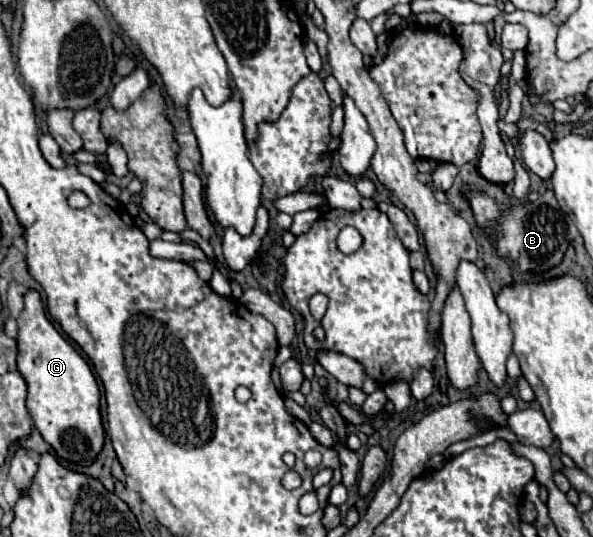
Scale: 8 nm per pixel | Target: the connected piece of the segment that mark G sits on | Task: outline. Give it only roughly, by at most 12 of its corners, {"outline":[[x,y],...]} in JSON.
{"outline":[[39,292],[17,318],[33,426],[59,458],[103,450],[89,364],[47,320]]}

